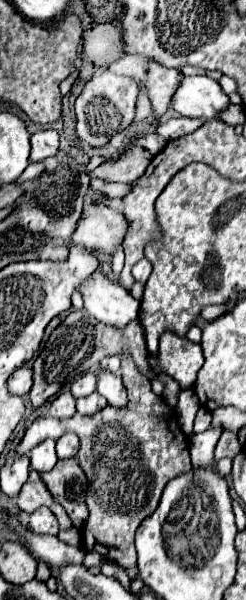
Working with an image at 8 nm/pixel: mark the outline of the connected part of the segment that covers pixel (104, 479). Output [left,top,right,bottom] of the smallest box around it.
[16,356,192,580]

